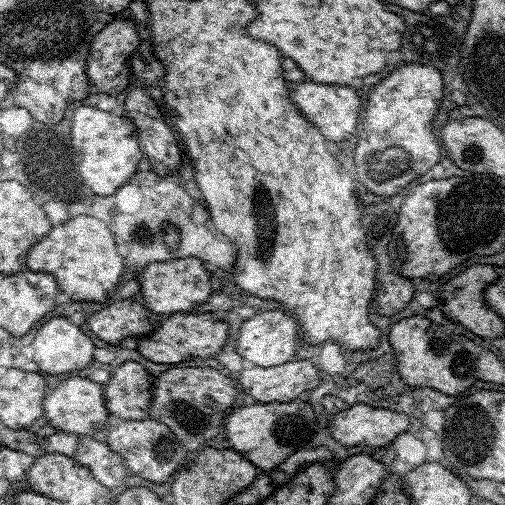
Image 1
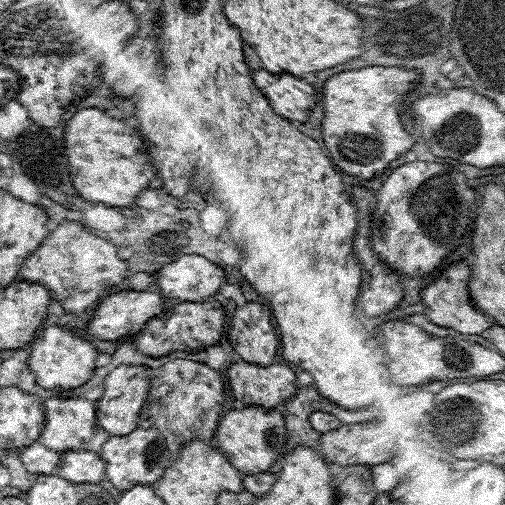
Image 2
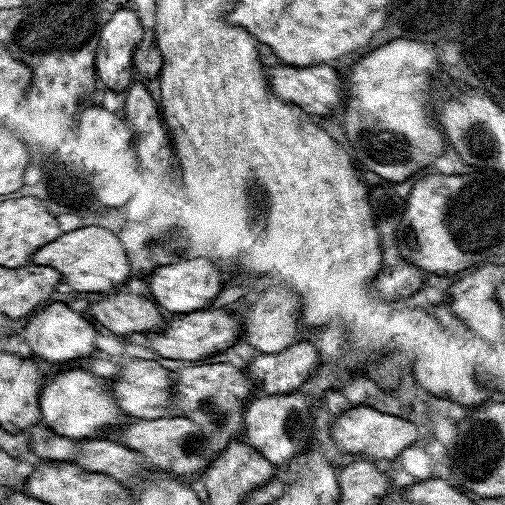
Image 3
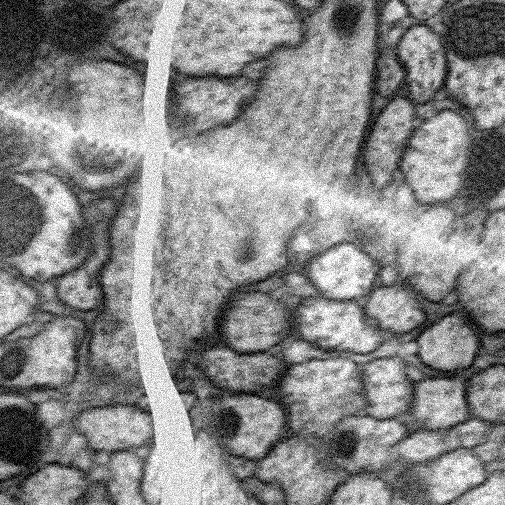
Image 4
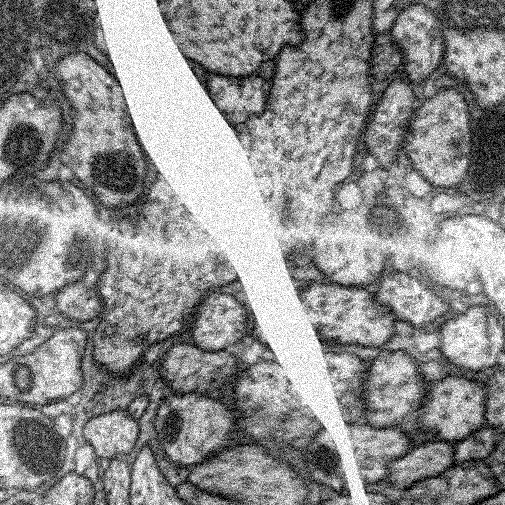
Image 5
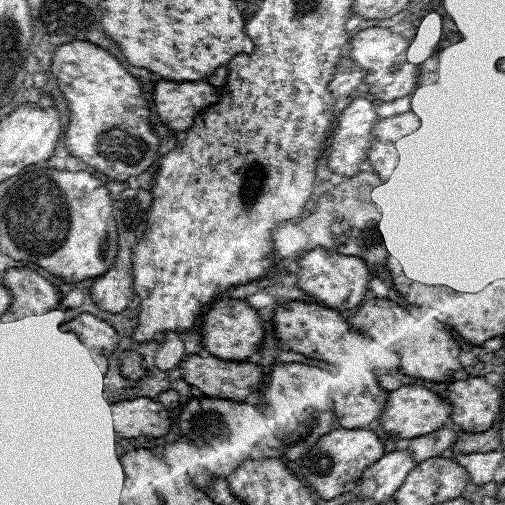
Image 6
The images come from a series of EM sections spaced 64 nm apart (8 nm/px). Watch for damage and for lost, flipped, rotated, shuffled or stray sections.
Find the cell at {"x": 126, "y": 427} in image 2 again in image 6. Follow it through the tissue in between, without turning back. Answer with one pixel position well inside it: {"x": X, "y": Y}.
{"x": 358, "y": 403}

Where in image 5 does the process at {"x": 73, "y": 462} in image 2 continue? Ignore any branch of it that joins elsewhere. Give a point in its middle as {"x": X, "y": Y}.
{"x": 428, "y": 460}

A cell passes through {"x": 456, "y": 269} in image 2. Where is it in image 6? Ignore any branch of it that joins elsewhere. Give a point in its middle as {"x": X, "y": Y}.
{"x": 34, "y": 300}

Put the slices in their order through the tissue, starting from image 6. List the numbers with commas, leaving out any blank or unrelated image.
6, 1, 3, 5, 4, 2

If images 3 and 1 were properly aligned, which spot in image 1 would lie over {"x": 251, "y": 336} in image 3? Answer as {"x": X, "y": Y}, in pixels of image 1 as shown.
{"x": 238, "y": 347}

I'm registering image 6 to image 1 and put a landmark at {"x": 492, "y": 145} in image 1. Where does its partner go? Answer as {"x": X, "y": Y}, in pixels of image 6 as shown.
{"x": 15, "y": 131}

